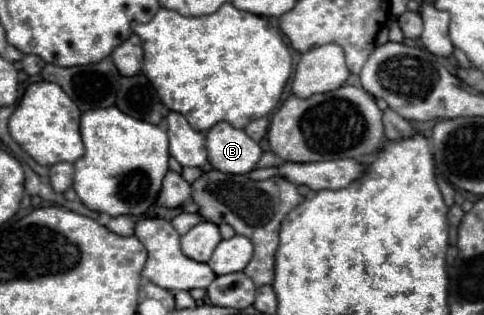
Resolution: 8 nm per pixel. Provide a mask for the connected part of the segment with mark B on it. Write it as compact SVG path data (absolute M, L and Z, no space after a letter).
M224 121L206 133L206 149L210 165L228 175L250 173L262 157L262 149L254 139Z

